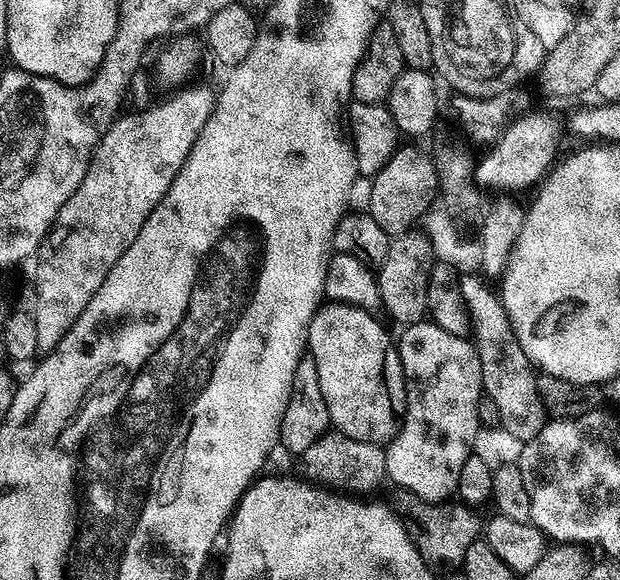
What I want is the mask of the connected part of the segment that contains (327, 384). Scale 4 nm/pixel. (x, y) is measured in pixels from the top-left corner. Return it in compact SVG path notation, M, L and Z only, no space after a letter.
M328 302L309 325L307 351L317 365L331 427L357 441L386 445L403 424L407 390L396 340L375 317L348 303Z

